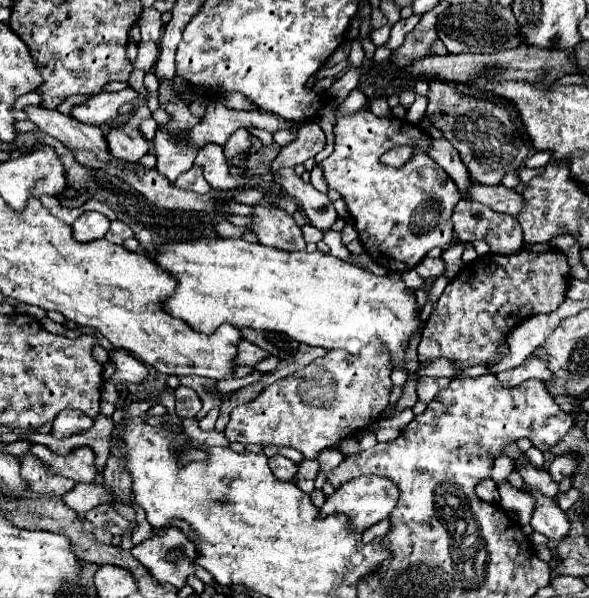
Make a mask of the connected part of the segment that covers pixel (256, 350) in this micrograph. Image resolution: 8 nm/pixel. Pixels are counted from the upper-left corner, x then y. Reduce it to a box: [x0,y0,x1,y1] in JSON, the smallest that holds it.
[238,341,270,367]

